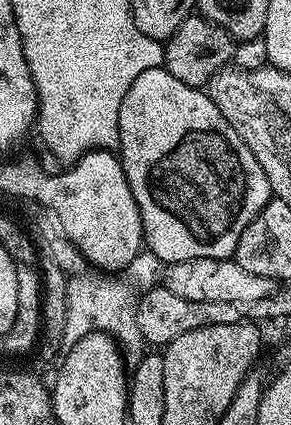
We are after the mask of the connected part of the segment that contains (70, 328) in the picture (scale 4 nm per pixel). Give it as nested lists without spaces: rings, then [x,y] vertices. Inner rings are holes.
[[[71,276],[68,279],[62,351],[70,351],[88,333],[104,332],[113,336],[123,355],[123,362],[132,369],[146,354],[146,342],[140,332],[137,302],[132,297],[132,289],[128,284],[116,280],[119,279],[116,277],[100,279],[88,276]]]

